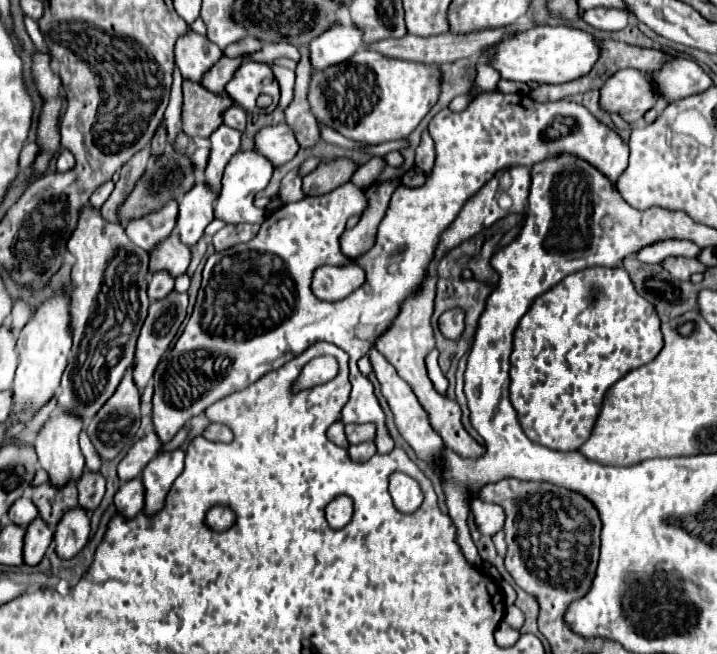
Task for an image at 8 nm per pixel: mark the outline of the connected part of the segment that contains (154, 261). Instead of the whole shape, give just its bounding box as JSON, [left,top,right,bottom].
[148,230,190,278]

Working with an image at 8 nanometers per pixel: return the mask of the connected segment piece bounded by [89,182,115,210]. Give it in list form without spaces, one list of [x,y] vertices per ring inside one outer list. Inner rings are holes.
[[[106,182],[106,184],[102,184],[100,188],[97,188],[89,199],[90,206],[96,208],[96,210],[101,208],[106,201],[106,198],[110,196],[110,192],[114,190],[114,186],[114,182]]]

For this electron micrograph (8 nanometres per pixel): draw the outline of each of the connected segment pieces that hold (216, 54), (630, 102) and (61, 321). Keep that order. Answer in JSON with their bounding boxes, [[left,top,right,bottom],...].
[[176,30,222,82],[600,70,658,122],[10,286,70,424]]

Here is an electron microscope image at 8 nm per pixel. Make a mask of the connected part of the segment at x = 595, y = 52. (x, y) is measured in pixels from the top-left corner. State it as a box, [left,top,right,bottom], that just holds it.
[492,26,602,84]

